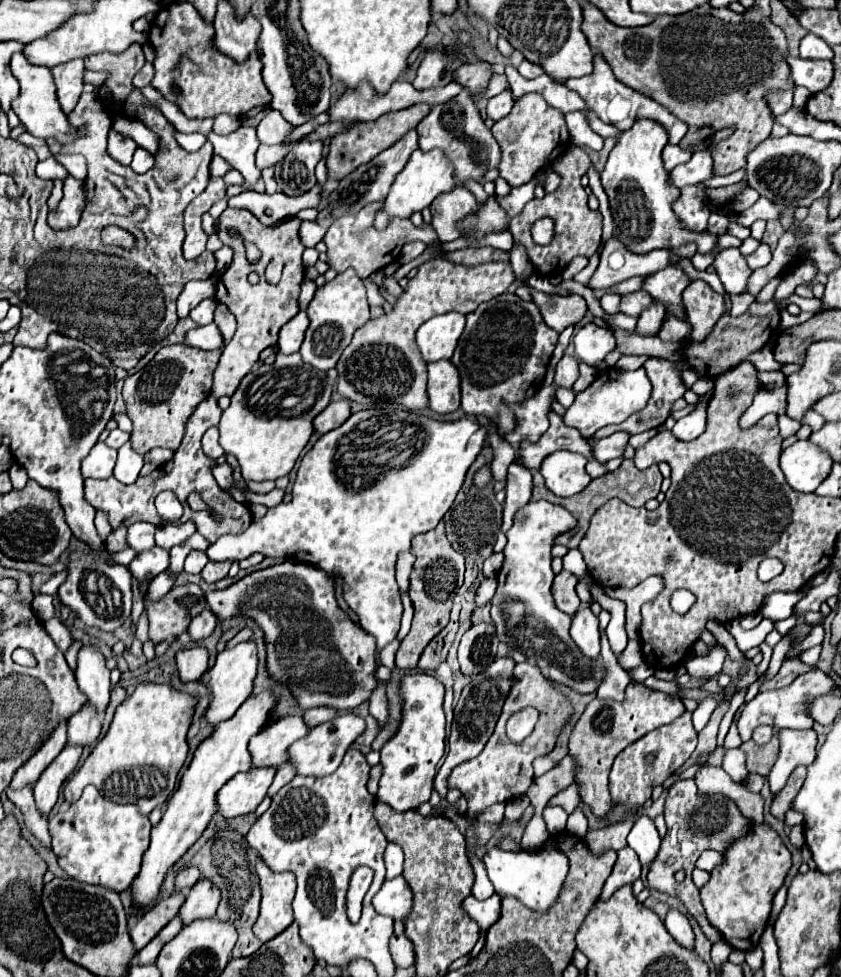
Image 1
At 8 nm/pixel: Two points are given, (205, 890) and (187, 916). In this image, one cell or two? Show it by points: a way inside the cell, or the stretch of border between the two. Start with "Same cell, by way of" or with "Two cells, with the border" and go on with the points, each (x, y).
Same cell, by way of (193, 903)

